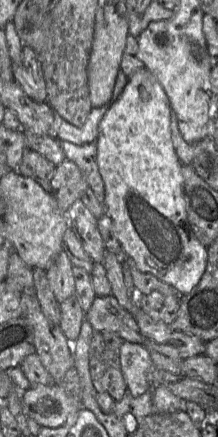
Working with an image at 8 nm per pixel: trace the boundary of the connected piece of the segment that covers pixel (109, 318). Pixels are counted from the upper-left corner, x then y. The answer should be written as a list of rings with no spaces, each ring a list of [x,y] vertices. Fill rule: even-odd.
[[[92,261],[91,282],[97,294],[87,313],[87,319],[94,333],[90,344],[90,370],[94,382],[99,382],[111,397],[117,402],[124,396],[127,388],[120,367],[120,352],[122,344],[145,344],[145,339],[139,331],[139,325],[134,315],[126,311],[113,297],[110,283],[107,280],[105,265]]]

